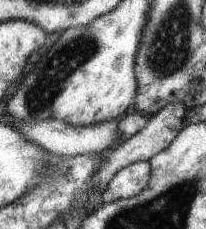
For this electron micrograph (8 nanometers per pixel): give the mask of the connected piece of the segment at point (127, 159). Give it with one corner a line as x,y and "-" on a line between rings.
179,102
169,104
166,108
159,111
137,135
131,136
124,144
115,148
110,153
110,156
106,157
106,163
102,165
98,174
94,175
94,187
98,187
101,192
105,192
105,195
108,196
108,185
113,176
117,175
121,169
138,161
150,161
150,159
167,149
175,141
175,138
184,127
183,119
181,118
187,117
187,113
186,105

